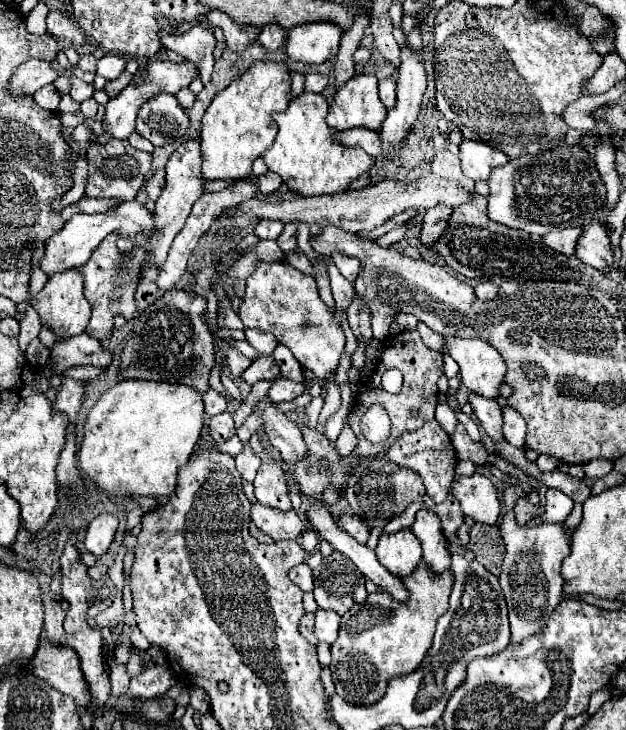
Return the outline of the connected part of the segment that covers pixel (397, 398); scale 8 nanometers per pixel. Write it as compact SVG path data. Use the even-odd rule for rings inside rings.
M405 330L405 332L399 332L395 336L387 336L387 342L385 342L385 352L381 354L375 370L361 382L363 384L363 392L355 396L355 404L353 404L353 410L355 410L355 418L349 422L355 436L357 436L357 446L353 450L353 454L357 456L377 456L377 454L383 454L387 452L387 448L391 448L391 444L403 434L403 432L415 432L419 430L425 422L429 422L435 414L435 406L437 406L437 380L439 376L443 374L443 356L441 352L433 352L427 348L427 356L423 354L423 344L421 344L421 336L417 330ZM387 368L397 368L401 370L403 374L403 388L399 394L387 394L381 386L381 372L385 372ZM371 404L381 404L387 412L389 412L389 418L393 420L393 428L391 428L391 436L385 444L369 444L365 442L365 438L361 436L359 432L359 416L363 416L363 412L371 406ZM417 410L419 416L415 418L411 412Z

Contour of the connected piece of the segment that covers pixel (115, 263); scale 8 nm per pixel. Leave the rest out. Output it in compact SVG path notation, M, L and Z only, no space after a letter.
M105 238L91 254L91 258L79 266L79 272L83 274L83 292L85 298L91 304L91 320L87 324L87 334L95 336L95 338L107 338L111 336L113 330L113 318L115 316L125 316L131 318L135 308L135 288L139 284L139 270L141 270L141 262L145 258L145 250L131 250L129 252L129 262L123 262L121 252L117 248L117 238Z

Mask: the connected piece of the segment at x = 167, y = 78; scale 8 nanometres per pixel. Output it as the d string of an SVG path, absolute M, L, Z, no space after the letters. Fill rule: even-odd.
M151 60L143 66L139 66L139 70L133 74L135 78L131 80L131 84L117 96L117 98L111 98L105 106L107 114L105 114L105 124L107 124L107 130L109 130L109 136L113 138L119 138L119 140L127 140L131 132L135 132L135 116L141 108L143 102L151 100L153 96L161 94L161 92L169 92L169 94L177 94L181 88L187 88L197 76L199 76L199 70L193 62L181 62L181 64L175 64L175 62L159 62L159 60Z

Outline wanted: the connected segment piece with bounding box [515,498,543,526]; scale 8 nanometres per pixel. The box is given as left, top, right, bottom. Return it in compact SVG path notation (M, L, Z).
M527 498L517 500L515 518L517 518L517 524L519 524L519 526L521 526L521 524L527 524L537 512L543 512L543 506L541 506L541 504L539 504L539 506L533 506L533 504L529 504Z

